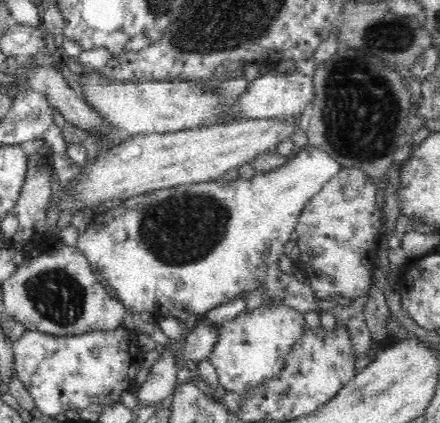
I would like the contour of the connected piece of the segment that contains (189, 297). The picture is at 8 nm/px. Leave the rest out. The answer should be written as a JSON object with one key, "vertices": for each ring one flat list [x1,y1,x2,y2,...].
{"vertices":[[307,145,305,148,299,150,293,157,289,157,289,160,277,168,269,169,268,171,256,172,255,176,248,180,235,179,235,180,210,180,200,183,195,183,193,186,180,186,173,185,169,188,155,189,154,191,146,192,139,197,133,197,127,201,115,203,108,207,99,210,94,213,95,218,92,224,85,231,79,233,77,246,81,250,82,254,90,261,95,275,99,278,101,284,106,289,111,289,117,294,117,300,125,305,125,310,128,313,132,312,151,312,153,315,171,315,174,316,179,322,182,322,188,330,188,334,191,334,197,324,201,320,207,319,207,314,223,304,229,304,236,299,245,299,249,296,253,296,253,292,261,290,263,292,265,307,279,307,288,306,292,310,305,313,311,310,319,312,317,305,315,304,317,297,314,295,312,287,306,282,303,284,295,274,281,270,279,266,279,260,285,255,285,244,289,242,289,237,293,232,296,232,298,221,300,218,300,212,304,209,307,201,317,194,324,184,327,184,328,180,331,180,334,176,339,174,344,166,341,165,339,159,335,159,334,156,329,155,325,149,319,147]]}

